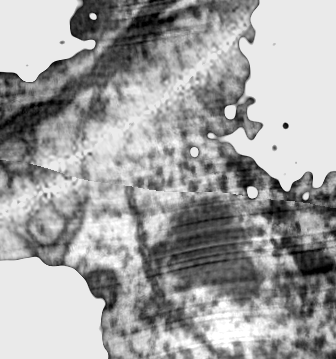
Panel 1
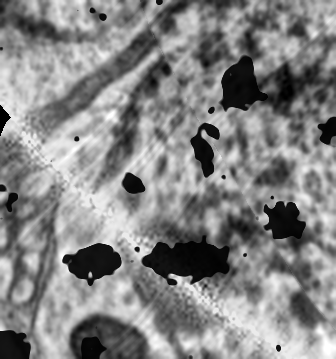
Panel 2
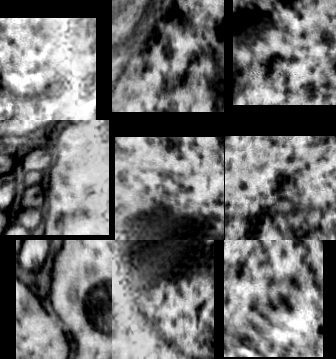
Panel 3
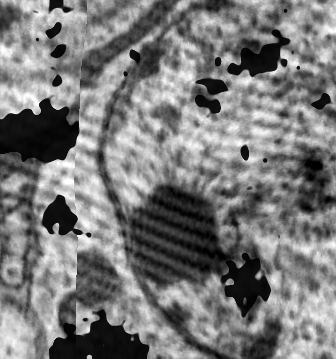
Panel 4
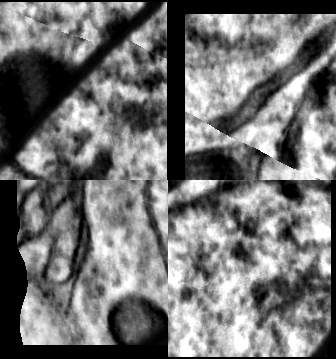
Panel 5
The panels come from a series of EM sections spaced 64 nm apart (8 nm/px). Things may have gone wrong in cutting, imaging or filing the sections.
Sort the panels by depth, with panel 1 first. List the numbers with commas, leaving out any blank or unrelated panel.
1, 3, 4, 5, 2

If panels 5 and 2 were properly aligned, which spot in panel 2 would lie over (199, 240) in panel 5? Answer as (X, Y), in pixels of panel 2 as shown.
(202, 30)

